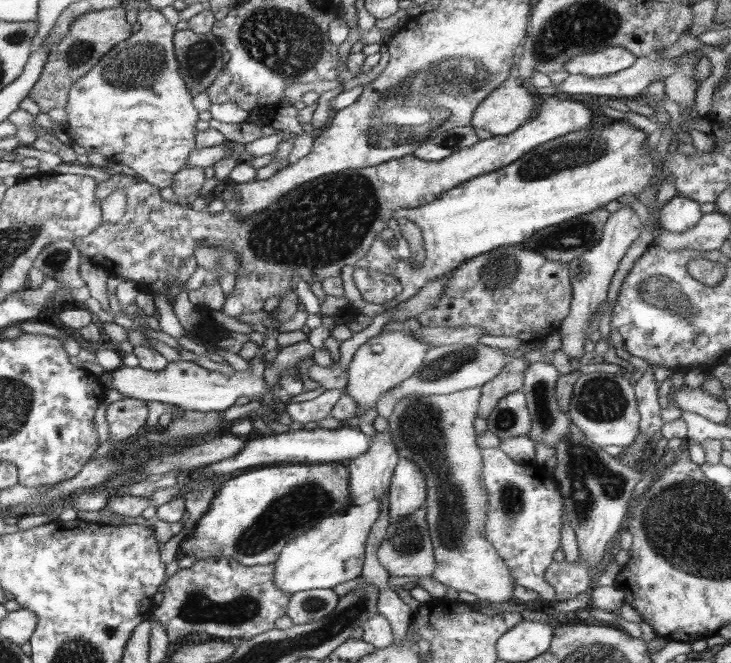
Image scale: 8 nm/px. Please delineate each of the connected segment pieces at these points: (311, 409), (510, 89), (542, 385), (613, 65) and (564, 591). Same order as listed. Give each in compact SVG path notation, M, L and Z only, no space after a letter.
M326 390L314 400L308 402L294 402L283 407L292 421L306 424L306 422L319 422L331 416L332 408L336 406L341 398L341 390Z
M510 76L496 88L476 109L472 126L484 128L493 136L507 136L531 120L534 110L538 110L536 96L532 96L518 81Z
M540 364L540 366L532 366L528 368L524 374L524 383L522 392L527 401L527 408L531 415L530 431L528 437L534 442L542 442L548 446L556 446L560 442L560 438L564 438L570 430L571 419L565 414L558 405L556 399L556 386L561 375L555 366L548 364Z
M609 46L598 52L586 52L564 62L564 70L570 75L605 77L630 68L636 62L636 55L622 46Z
M580 555L578 563L572 563L568 560L562 562L553 562L546 574L546 581L548 584L552 585L555 592L556 598L562 602L563 600L568 600L568 598L574 598L582 592L586 592L590 588L592 578L590 574L586 574L586 563Z

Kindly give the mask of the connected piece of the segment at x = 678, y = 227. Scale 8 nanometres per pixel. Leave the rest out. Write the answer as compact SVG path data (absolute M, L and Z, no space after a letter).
M675 195L656 210L656 224L674 233L690 230L703 215L700 203L689 198Z

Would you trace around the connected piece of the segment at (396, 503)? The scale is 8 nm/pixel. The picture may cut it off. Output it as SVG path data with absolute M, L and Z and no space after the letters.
M400 457L389 490L389 522L422 508L426 500L426 480L416 463Z

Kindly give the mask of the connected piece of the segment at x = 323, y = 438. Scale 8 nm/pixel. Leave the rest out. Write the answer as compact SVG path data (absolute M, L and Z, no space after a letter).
M318 427L312 429L290 430L280 434L265 435L254 438L234 455L221 462L210 464L200 470L200 476L204 479L216 479L222 474L232 474L236 470L250 470L270 466L285 466L314 463L340 463L347 465L352 459L360 457L371 448L371 438L364 431L354 427L341 427L338 429L326 429Z

